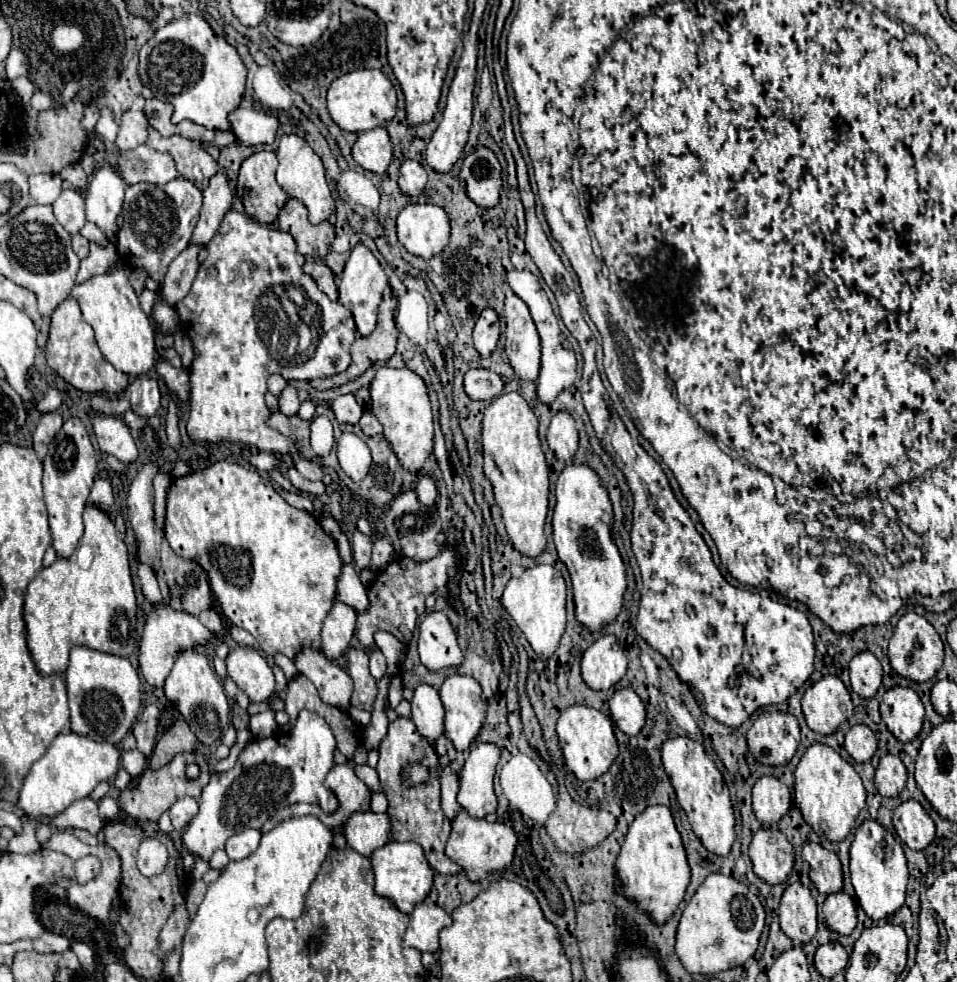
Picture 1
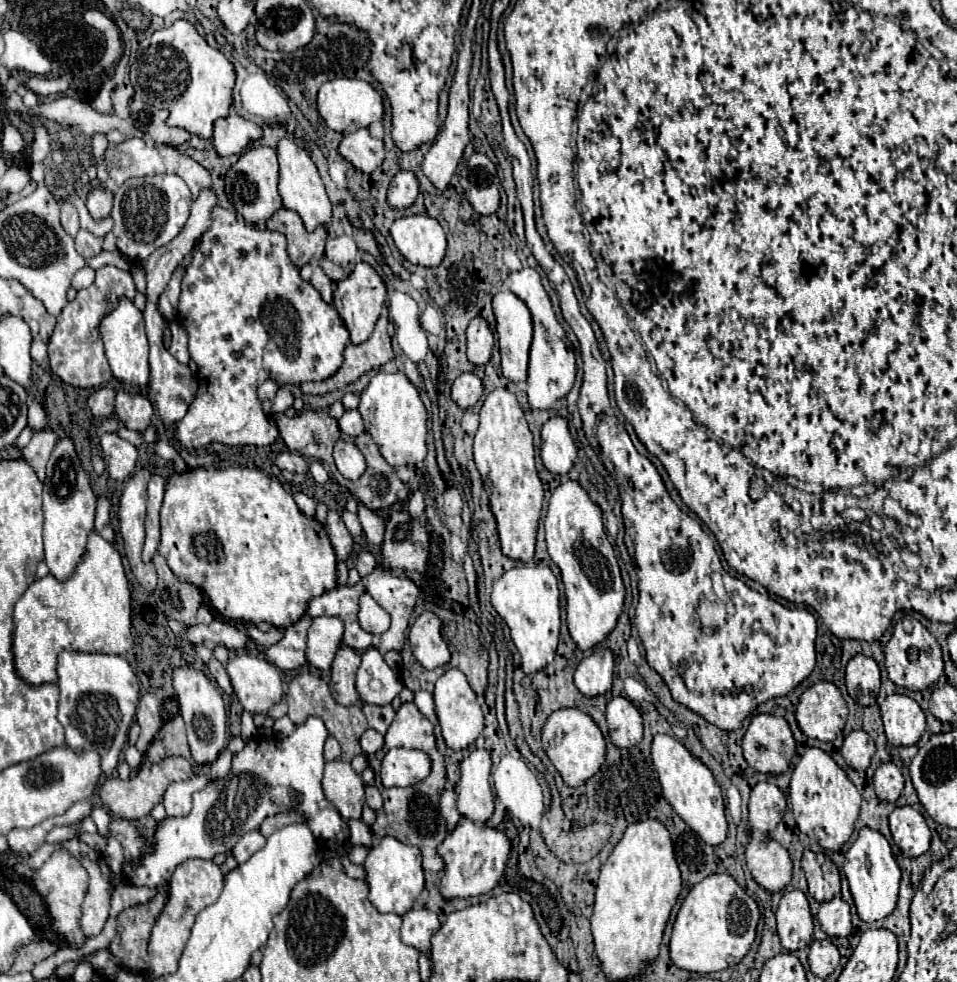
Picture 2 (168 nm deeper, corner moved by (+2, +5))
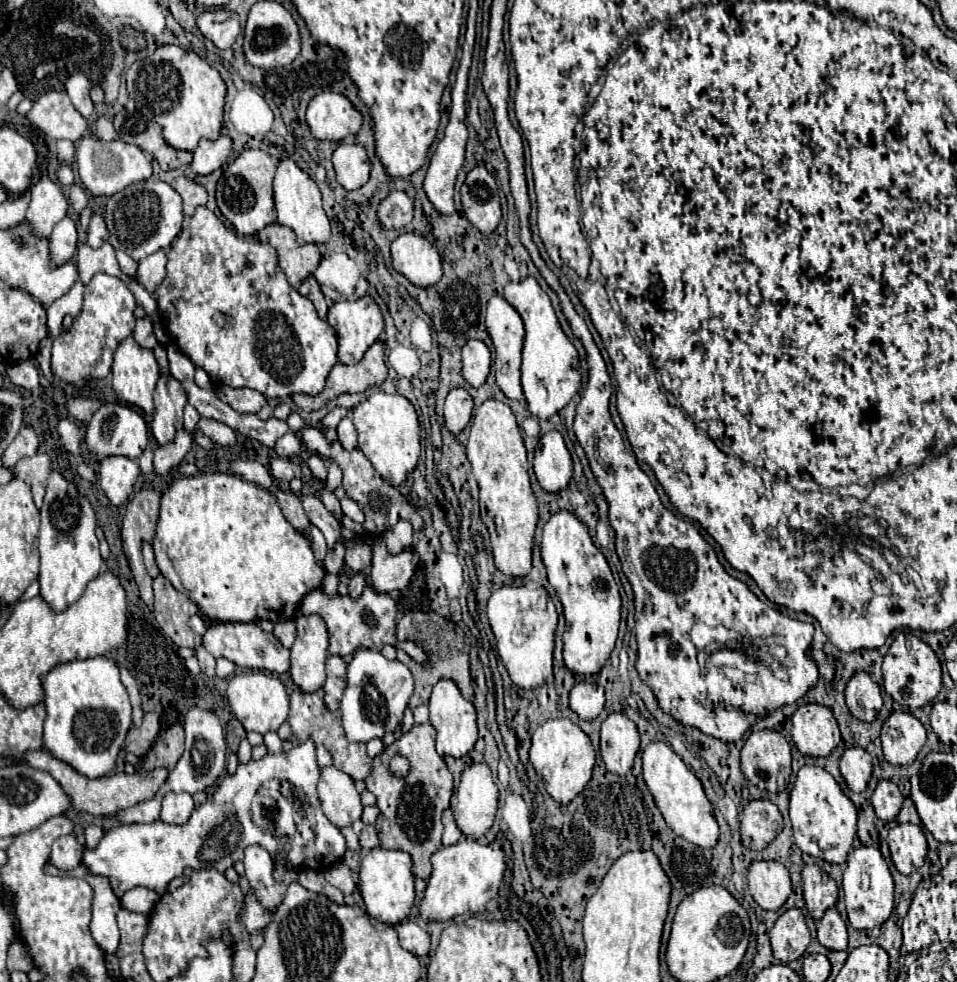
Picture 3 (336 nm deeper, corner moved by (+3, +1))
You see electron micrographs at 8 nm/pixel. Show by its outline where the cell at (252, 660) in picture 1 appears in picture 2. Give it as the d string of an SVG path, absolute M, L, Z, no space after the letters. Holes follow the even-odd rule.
M238 651L226 663L226 671L244 711L266 713L282 699L280 669L256 653Z

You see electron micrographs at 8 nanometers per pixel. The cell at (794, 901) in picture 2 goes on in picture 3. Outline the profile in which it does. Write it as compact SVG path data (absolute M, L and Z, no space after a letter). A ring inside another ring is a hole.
M799 909L785 911L769 931L769 937L777 961L789 963L799 959L809 947L809 929L805 925L803 913Z

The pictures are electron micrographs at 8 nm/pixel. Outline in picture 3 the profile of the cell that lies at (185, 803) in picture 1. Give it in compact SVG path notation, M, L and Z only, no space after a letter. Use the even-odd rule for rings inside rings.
M167 793L163 797L161 807L161 821L171 825L187 823L189 815L193 813L193 797L189 793Z

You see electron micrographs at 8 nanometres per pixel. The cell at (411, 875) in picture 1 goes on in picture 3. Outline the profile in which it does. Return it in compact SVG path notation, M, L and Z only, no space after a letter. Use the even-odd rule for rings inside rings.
M375 847L369 851L359 867L359 889L367 913L385 925L397 925L411 913L415 901L415 877L411 873L411 857L405 851L389 851Z

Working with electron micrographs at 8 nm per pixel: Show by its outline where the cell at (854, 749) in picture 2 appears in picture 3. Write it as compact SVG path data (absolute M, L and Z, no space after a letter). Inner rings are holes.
M851 747L841 757L841 775L853 793L863 793L871 779L871 755L861 747Z

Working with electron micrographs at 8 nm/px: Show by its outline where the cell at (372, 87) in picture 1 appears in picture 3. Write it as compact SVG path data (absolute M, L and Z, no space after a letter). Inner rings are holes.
M321 93L311 99L305 121L315 139L341 141L361 129L363 117L345 95Z

